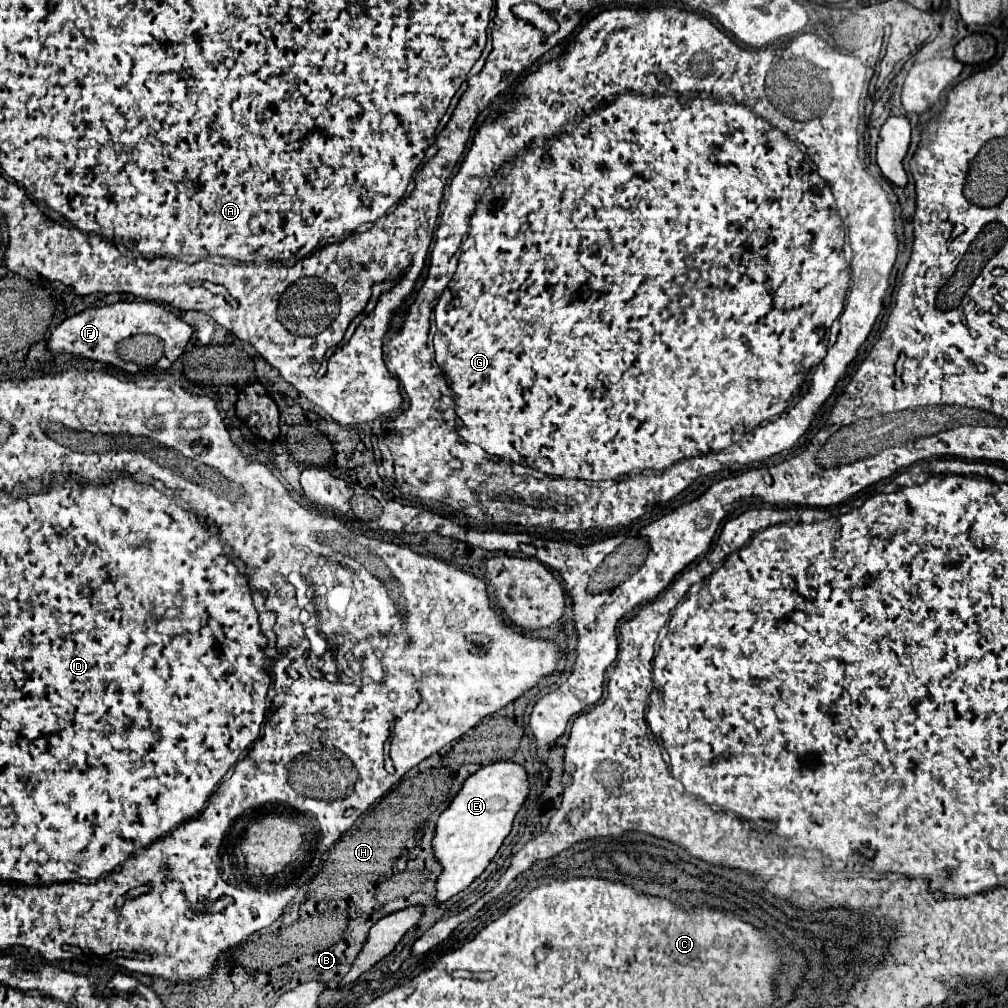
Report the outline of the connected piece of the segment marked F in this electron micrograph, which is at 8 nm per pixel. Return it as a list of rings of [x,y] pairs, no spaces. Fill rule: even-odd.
[[[120,301],[114,305],[104,305],[104,307],[90,307],[78,315],[66,317],[62,323],[58,323],[52,329],[46,349],[50,353],[70,353],[70,355],[78,355],[78,357],[95,362],[109,363],[122,368],[129,374],[135,374],[139,371],[139,366],[135,363],[124,362],[117,353],[114,353],[114,347],[118,341],[122,341],[130,335],[160,335],[160,339],[164,341],[164,357],[156,363],[156,367],[168,369],[184,353],[184,347],[188,345],[192,331],[194,331],[194,327],[190,327],[188,323],[184,323],[182,319],[172,315],[162,305],[156,305],[150,301],[140,301],[140,303]]]

